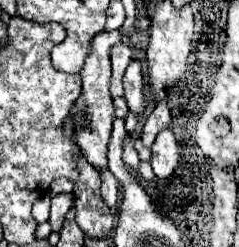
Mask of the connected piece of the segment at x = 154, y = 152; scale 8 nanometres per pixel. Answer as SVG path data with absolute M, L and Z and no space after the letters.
M161 131L151 145L151 167L153 173L163 179L169 177L179 163L179 145L171 131Z

